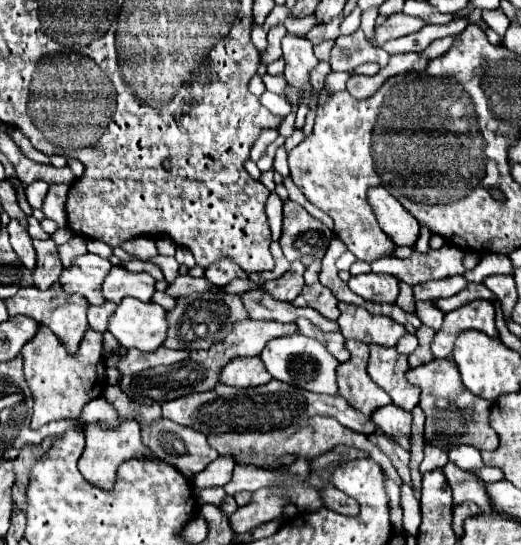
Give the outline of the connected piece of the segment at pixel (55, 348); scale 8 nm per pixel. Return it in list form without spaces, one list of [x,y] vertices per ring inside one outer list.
[[[40,327],[36,337],[22,347],[24,357],[24,377],[34,397],[32,429],[38,429],[50,421],[58,419],[80,419],[82,407],[102,395],[106,389],[106,365],[102,357],[102,333],[88,329],[76,355],[68,355],[62,341],[48,329]]]

